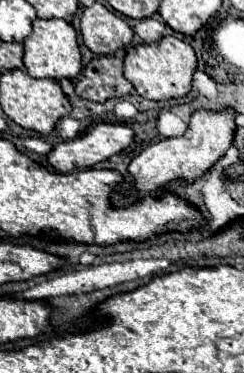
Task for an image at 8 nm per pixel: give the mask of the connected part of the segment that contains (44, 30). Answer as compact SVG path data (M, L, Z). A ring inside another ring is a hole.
M35 19L33 33L23 41L23 65L25 71L37 79L75 79L81 71L81 53L75 29L65 19Z

